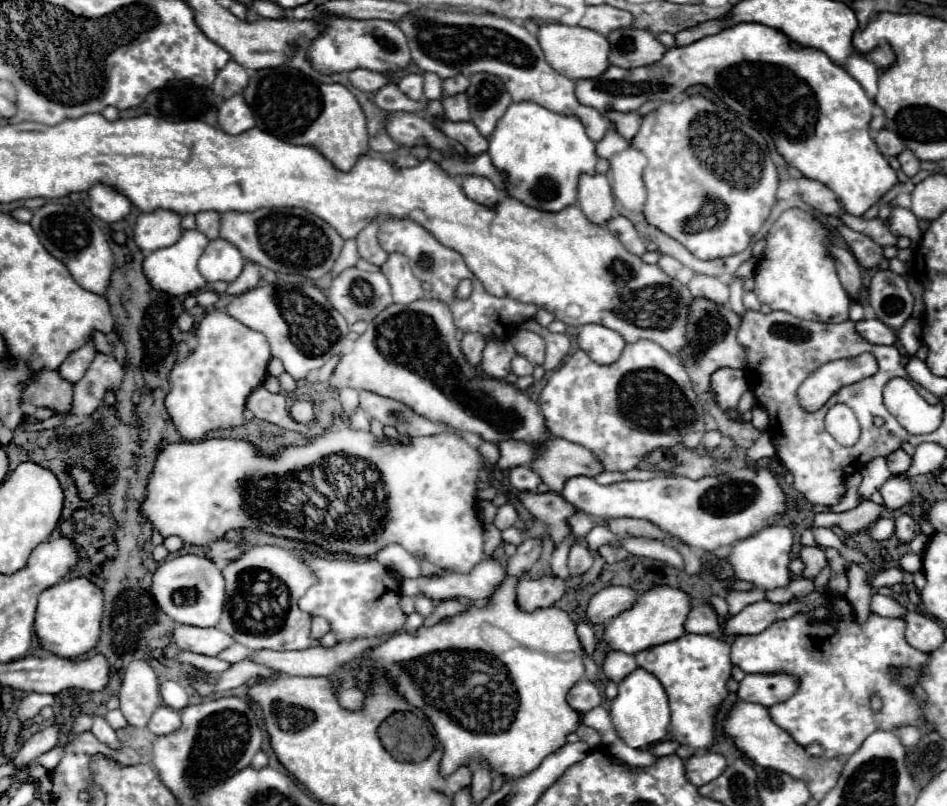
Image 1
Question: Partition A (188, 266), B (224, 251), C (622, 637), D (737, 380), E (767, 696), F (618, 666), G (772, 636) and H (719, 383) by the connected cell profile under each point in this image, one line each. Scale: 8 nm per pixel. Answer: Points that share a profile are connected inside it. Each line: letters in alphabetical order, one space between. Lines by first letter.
A
B
C
D H
E
F
G

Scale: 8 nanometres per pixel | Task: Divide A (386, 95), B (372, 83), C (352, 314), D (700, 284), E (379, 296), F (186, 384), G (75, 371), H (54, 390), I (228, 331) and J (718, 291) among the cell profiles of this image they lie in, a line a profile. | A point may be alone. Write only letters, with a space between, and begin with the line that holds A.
A
B
C E
D J
F I
G
H

